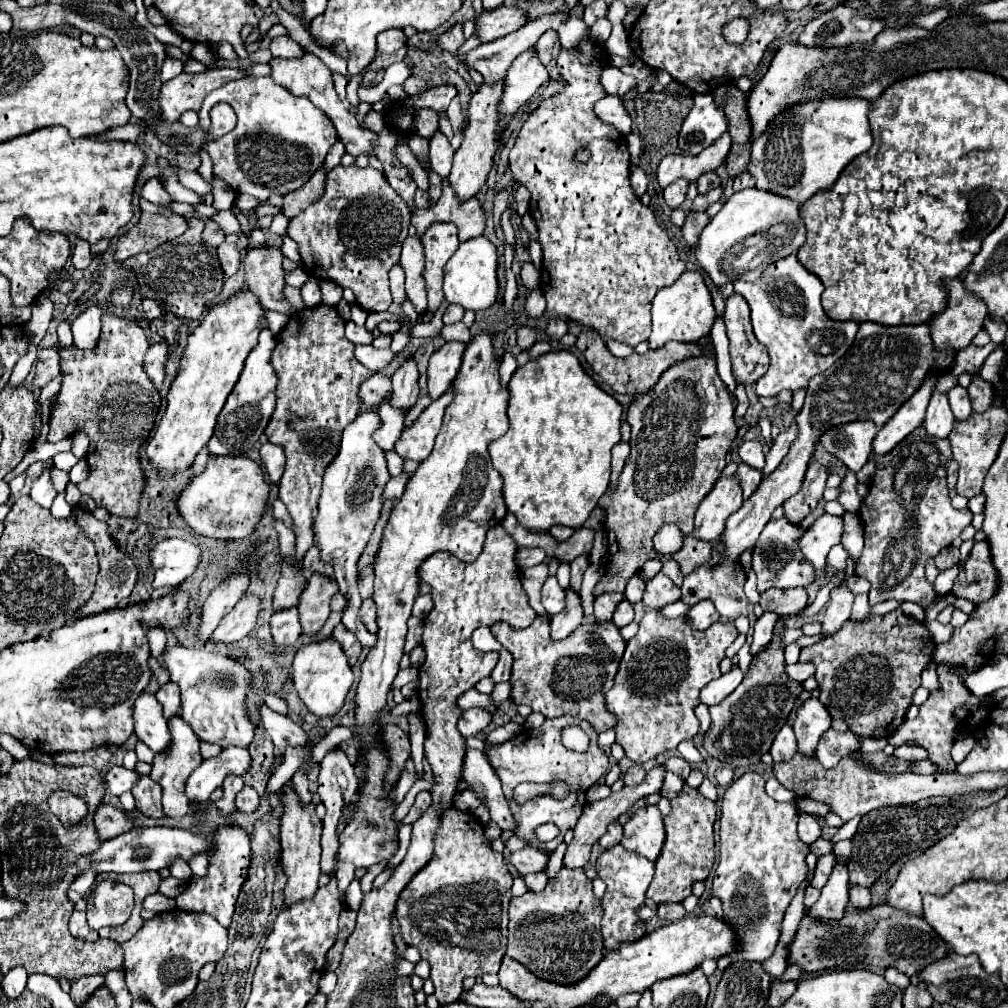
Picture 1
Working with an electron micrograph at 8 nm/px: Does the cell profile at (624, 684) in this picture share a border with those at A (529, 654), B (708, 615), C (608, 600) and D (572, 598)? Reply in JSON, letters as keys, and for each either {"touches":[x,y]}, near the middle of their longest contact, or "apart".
{"A":{"touches":[611,686]},"B":{"touches":[695,628]},"C":"apart","D":"apart"}

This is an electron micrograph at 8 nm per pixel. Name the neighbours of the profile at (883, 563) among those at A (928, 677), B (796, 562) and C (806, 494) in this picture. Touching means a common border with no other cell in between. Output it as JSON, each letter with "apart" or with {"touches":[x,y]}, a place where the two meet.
{"A":"apart","B":"apart","C":"apart"}

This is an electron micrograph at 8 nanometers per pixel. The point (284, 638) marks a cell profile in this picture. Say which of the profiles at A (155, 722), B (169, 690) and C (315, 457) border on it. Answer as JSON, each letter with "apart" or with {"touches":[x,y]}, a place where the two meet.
{"A":"apart","B":"apart","C":{"touches":[285,609]}}

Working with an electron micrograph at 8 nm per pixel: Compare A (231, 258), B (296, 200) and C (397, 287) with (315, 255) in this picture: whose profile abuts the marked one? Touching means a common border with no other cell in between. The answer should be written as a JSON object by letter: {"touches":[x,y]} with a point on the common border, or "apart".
{"A":"apart","B":{"touches":[314,201]},"C":{"touches":[388,280]}}

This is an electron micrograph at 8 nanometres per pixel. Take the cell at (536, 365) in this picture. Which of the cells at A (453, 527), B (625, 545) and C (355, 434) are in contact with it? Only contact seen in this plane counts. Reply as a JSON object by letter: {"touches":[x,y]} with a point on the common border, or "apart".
{"A":{"touches":[496,439]},"B":{"touches":[602,497]},"C":"apart"}

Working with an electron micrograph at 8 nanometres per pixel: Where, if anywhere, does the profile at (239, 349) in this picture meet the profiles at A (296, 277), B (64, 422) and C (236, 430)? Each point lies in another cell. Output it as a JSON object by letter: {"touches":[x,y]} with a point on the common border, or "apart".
{"A":"apart","B":{"touches":[144,441]},"C":{"touches":[234,385]}}

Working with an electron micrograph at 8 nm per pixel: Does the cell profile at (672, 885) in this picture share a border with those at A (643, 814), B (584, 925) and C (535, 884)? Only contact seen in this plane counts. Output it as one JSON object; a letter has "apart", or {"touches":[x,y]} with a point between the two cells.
{"A":{"touches":[664,838]},"B":"apart","C":"apart"}

